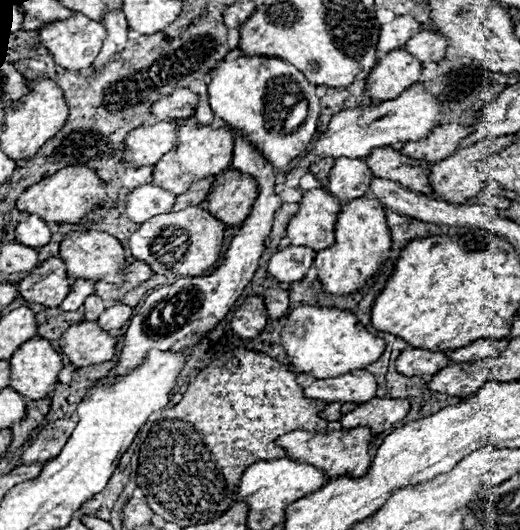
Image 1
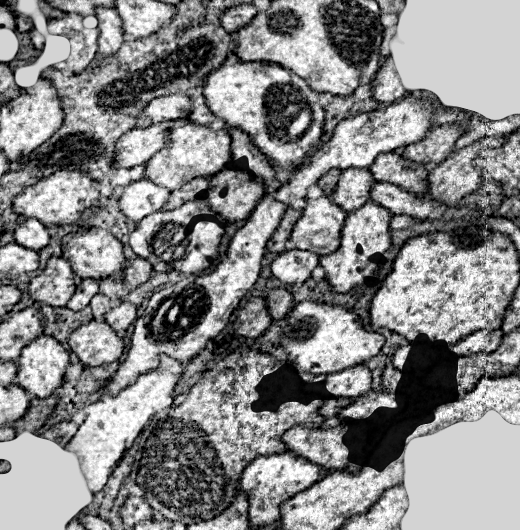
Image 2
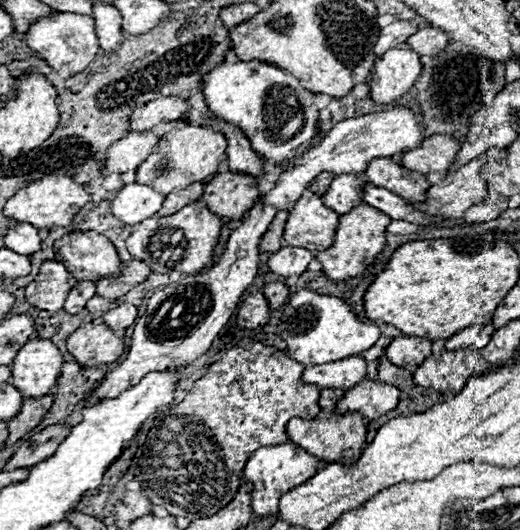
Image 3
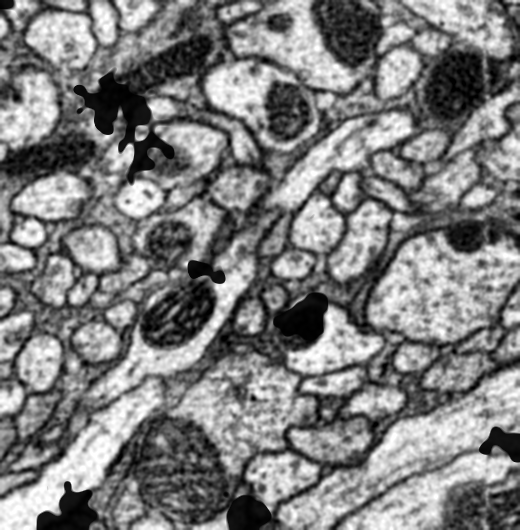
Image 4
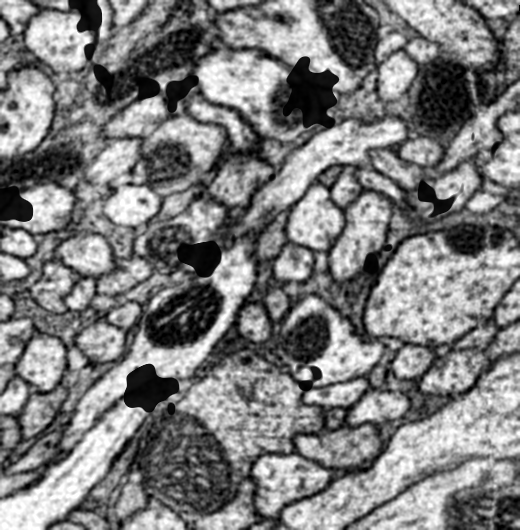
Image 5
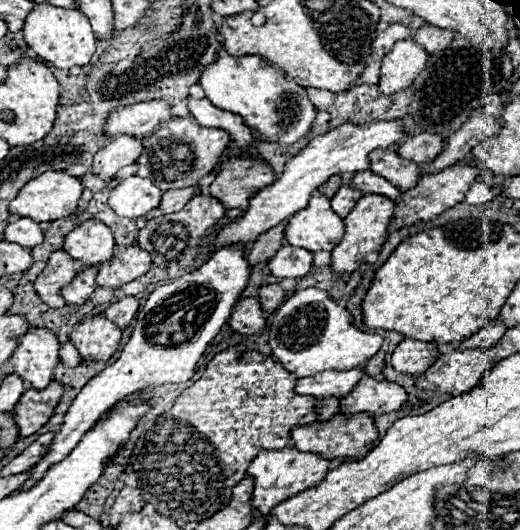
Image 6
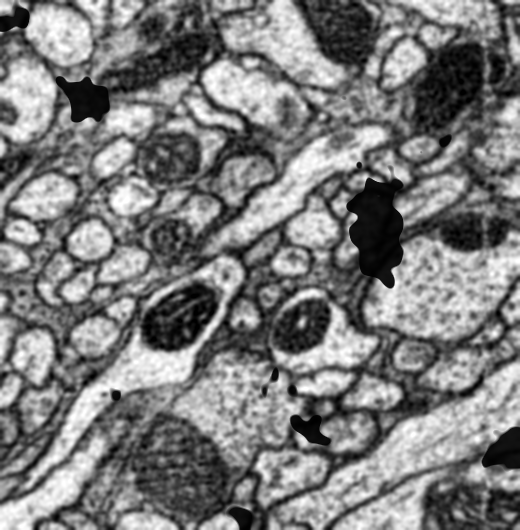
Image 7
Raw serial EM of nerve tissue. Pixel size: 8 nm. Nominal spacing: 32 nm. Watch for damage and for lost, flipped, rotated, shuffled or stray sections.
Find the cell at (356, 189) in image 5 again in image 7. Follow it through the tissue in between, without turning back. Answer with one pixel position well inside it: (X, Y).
(340, 206)

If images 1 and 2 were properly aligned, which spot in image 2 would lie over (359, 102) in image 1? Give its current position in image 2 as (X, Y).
(364, 109)

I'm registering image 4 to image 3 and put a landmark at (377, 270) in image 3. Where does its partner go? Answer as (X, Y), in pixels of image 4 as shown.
(381, 273)

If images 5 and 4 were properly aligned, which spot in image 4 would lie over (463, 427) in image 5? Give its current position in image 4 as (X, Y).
(460, 424)

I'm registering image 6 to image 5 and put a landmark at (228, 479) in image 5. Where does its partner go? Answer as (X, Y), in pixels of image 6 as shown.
(223, 484)

